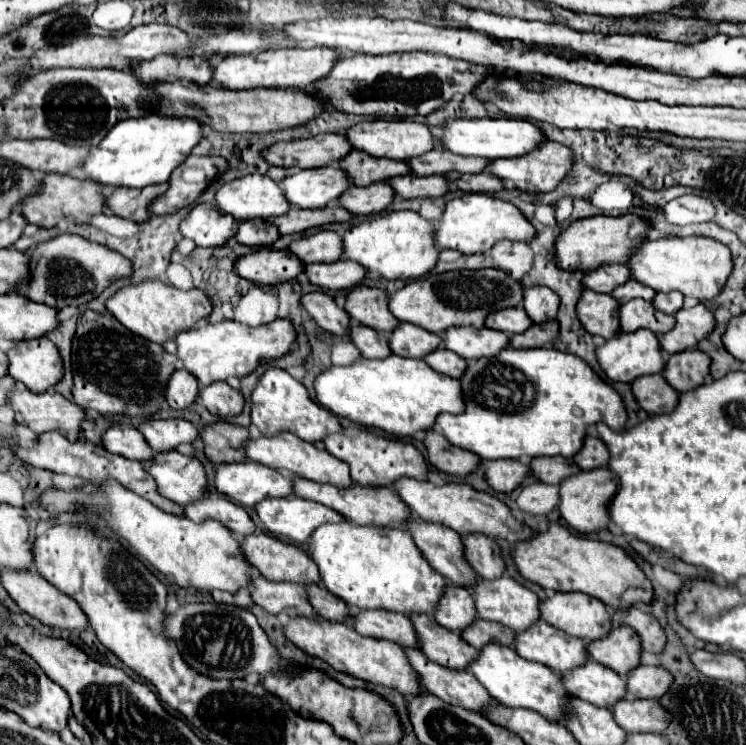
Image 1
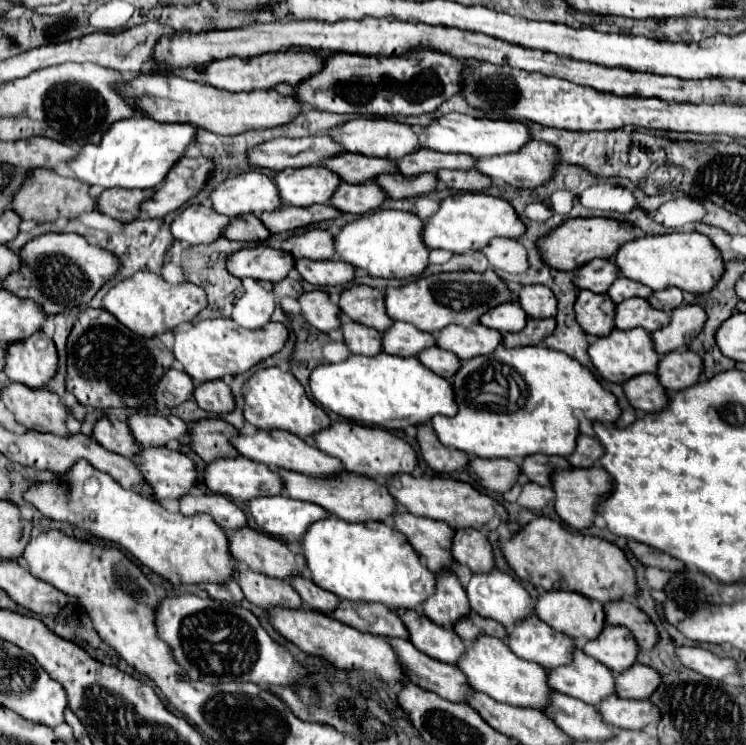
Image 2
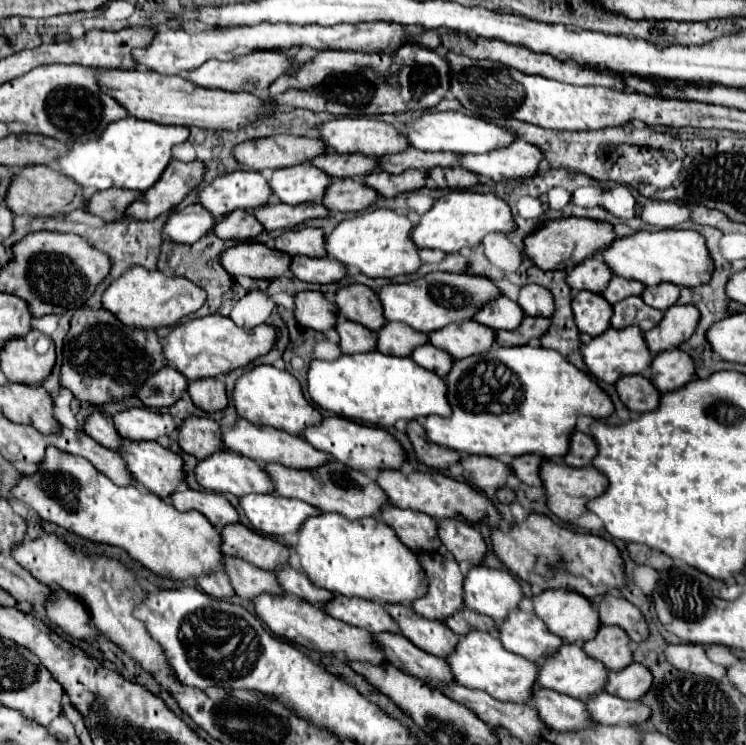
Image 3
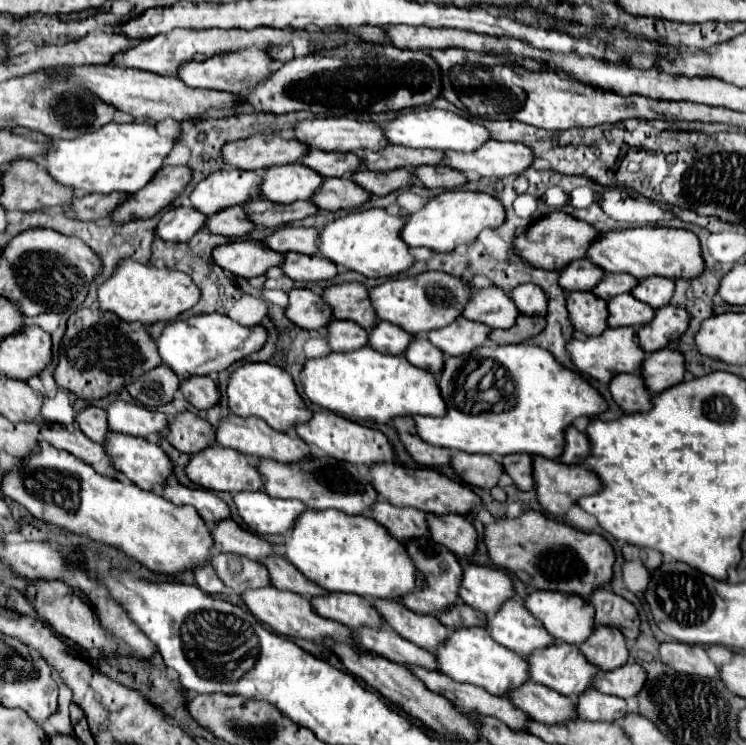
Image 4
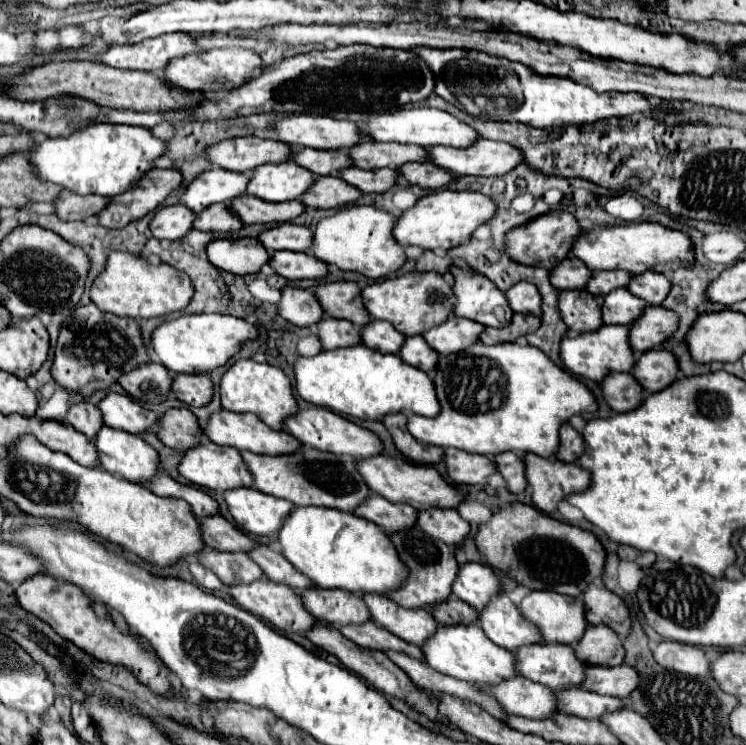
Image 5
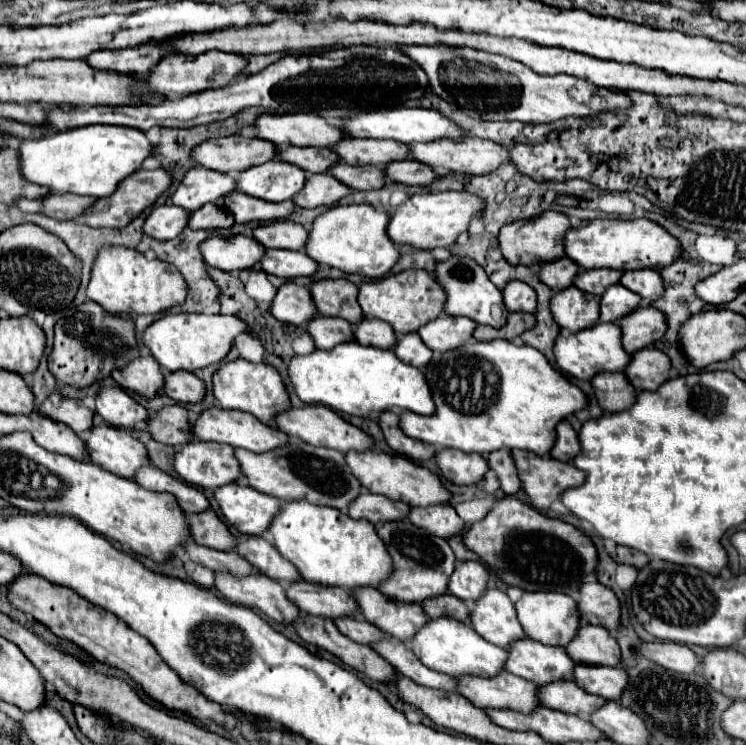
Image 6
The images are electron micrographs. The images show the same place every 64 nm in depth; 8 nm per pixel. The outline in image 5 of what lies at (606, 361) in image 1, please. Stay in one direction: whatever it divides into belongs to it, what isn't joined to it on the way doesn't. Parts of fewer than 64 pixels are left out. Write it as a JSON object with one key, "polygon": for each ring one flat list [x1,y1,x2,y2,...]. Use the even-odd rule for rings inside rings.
{"polygon":[[602,326,598,332,566,336,560,346,564,366,582,378,602,382,608,372,630,372,634,368,634,352,628,344,628,326]]}

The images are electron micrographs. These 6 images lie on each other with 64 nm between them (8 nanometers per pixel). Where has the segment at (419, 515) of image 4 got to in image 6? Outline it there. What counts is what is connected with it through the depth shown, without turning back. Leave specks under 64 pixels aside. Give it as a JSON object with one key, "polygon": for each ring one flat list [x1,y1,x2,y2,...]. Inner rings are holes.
{"polygon":[[362,492,348,508,348,514,352,518,364,518,372,524,388,522,388,520,404,520,408,516,408,504,404,502,394,502,390,498,384,498,380,494,372,492]]}

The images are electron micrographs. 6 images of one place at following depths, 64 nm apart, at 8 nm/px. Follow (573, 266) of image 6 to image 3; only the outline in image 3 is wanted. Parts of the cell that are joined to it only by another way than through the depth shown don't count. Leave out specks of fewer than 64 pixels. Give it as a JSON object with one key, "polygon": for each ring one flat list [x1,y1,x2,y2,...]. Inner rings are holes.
{"polygon":[[590,256,568,272,566,282,574,290,590,290,600,294,604,290,604,284,608,284,612,276,614,272,608,270,608,264,604,264,604,260,600,260,598,256]]}

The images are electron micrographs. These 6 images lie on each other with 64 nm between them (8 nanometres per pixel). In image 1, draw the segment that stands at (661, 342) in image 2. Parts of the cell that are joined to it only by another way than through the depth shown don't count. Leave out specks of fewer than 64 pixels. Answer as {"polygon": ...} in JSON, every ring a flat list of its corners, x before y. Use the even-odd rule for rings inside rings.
{"polygon":[[698,304,694,308,682,308,680,312,676,312,676,326,670,332,658,336,662,350,674,354,696,348,696,344,704,340,708,332,712,332,714,322,716,320,712,320,712,312,708,312,704,304]]}

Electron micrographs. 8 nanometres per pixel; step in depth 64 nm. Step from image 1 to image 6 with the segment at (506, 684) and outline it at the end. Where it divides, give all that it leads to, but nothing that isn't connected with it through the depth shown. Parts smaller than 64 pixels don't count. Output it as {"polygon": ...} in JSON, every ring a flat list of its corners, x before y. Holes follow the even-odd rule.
{"polygon":[[440,618,440,620,428,620,424,628,418,630,418,634,412,640,412,652,418,656,422,664,426,664,430,670,444,672,448,676,460,678,460,676,496,676,496,672,504,670,504,660,508,658,508,650,490,644,488,640,482,640,478,632,472,632,470,624]]}

